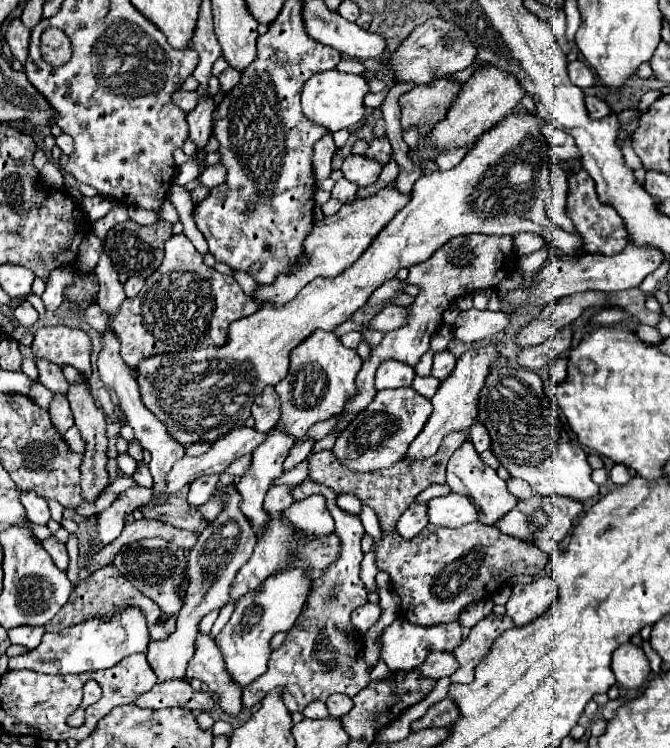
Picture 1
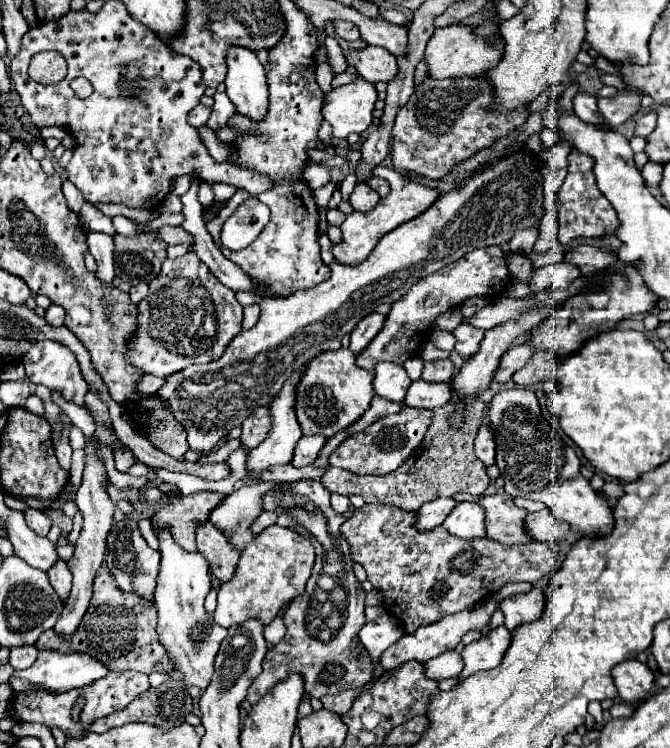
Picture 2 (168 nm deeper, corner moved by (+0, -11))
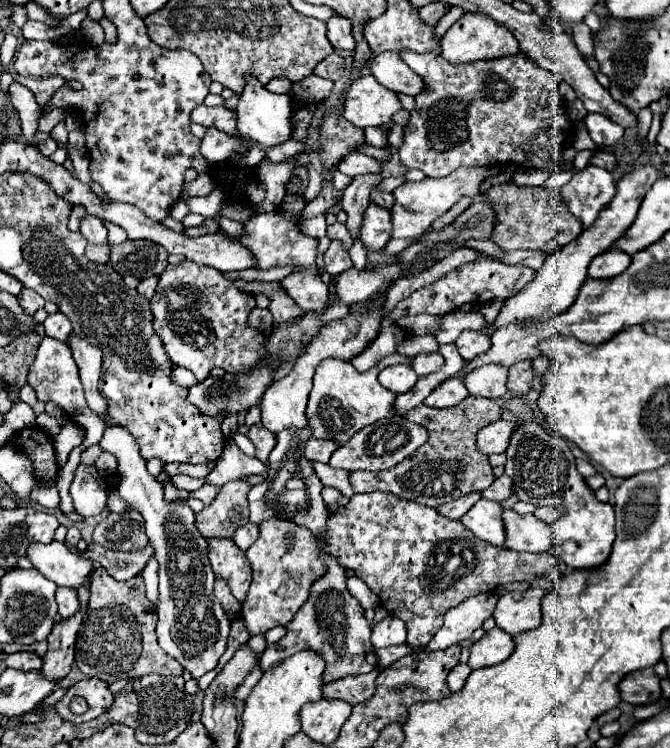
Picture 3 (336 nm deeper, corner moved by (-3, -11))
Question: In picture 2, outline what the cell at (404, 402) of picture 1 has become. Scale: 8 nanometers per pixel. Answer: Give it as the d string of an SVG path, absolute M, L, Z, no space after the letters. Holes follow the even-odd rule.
M403 405L397 415L387 415L383 419L377 419L377 423L369 425L365 431L345 439L331 453L329 465L347 469L355 475L387 475L395 471L419 447L431 423L433 423L433 411Z

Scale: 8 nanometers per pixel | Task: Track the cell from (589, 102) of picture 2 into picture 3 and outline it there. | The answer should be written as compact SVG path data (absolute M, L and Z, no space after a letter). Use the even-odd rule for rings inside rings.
M588 113L586 127L588 127L592 141L598 147L614 147L618 139L624 135L624 129L620 125L612 123L608 117L598 115L598 113Z

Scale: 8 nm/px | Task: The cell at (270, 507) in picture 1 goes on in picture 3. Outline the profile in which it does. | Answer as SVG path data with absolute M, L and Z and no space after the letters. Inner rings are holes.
M246 523L244 527L240 527L234 535L232 535L232 541L238 545L238 549L242 551L248 551L248 547L258 539L258 525L254 523Z

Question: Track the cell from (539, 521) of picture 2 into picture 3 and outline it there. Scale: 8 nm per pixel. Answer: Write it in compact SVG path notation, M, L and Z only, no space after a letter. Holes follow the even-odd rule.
M538 507L538 509L534 511L534 515L540 517L542 521L554 525L556 519L560 519L560 517L564 515L564 507Z

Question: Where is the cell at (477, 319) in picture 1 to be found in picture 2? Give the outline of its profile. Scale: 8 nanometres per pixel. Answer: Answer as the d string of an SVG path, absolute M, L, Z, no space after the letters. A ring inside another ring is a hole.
M469 323L459 325L459 327L453 331L453 335L455 335L455 339L457 339L455 351L457 351L459 355L463 355L463 357L471 357L471 355L479 349L479 343L483 341L483 333L485 333L485 331L477 329L477 327L469 325Z

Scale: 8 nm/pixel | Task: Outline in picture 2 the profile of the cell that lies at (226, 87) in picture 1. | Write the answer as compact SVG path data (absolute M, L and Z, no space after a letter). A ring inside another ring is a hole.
M215 93L213 99L215 99L215 105L213 105L211 117L207 121L207 127L211 127L213 131L217 131L219 127L225 127L227 125L227 119L235 113L235 105L227 97L227 93Z

